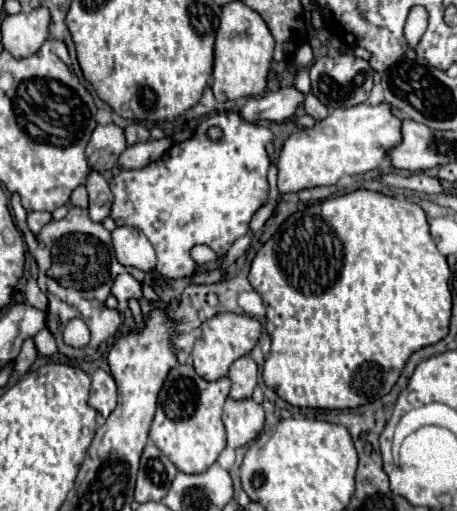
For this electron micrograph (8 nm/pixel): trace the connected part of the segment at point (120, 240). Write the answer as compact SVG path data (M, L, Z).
M119 226L111 232L113 236L113 248L117 254L117 260L123 266L135 266L143 272L149 272L157 264L155 248L149 244L147 236L131 226Z

